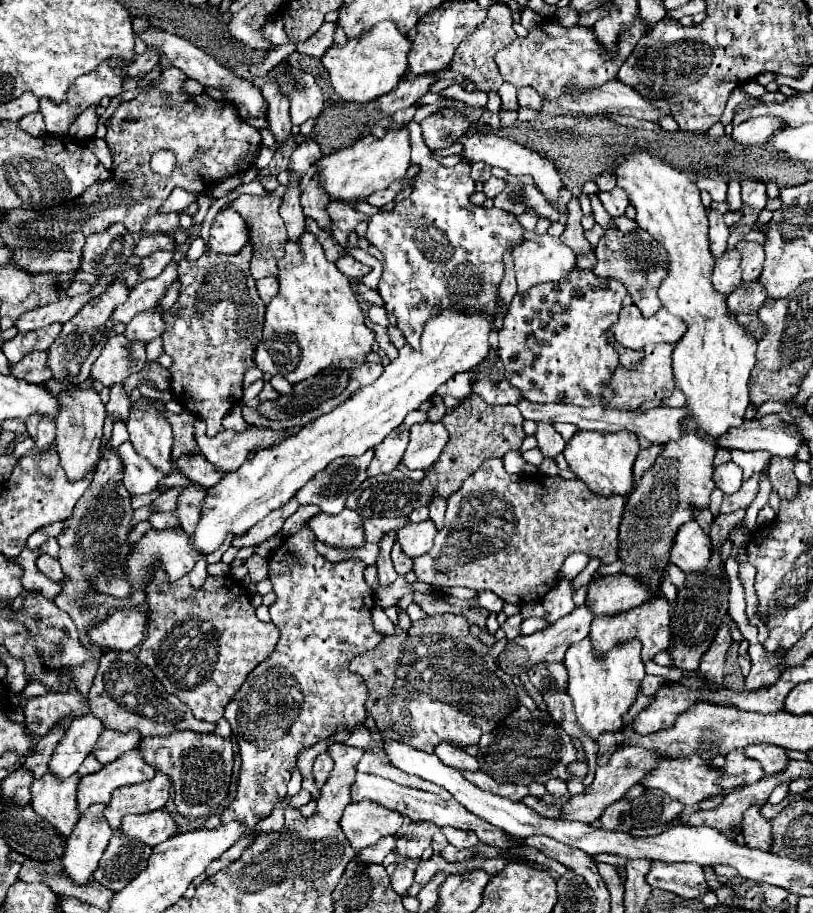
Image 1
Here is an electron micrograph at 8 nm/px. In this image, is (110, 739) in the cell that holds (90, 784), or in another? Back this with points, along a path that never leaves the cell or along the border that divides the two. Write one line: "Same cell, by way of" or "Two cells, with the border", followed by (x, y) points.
Two cells, with the border (104, 766), (123, 756), (123, 753), (127, 753), (127, 751), (131, 751), (131, 749), (138, 746)

